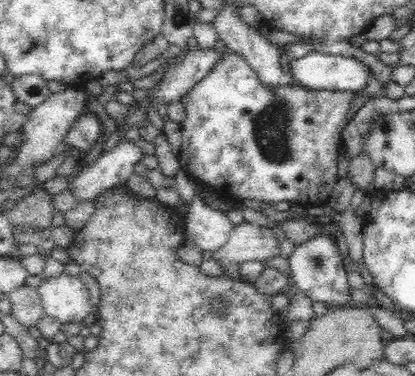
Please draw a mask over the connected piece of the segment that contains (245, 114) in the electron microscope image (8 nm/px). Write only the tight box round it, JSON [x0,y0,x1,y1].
[177,50,355,208]

